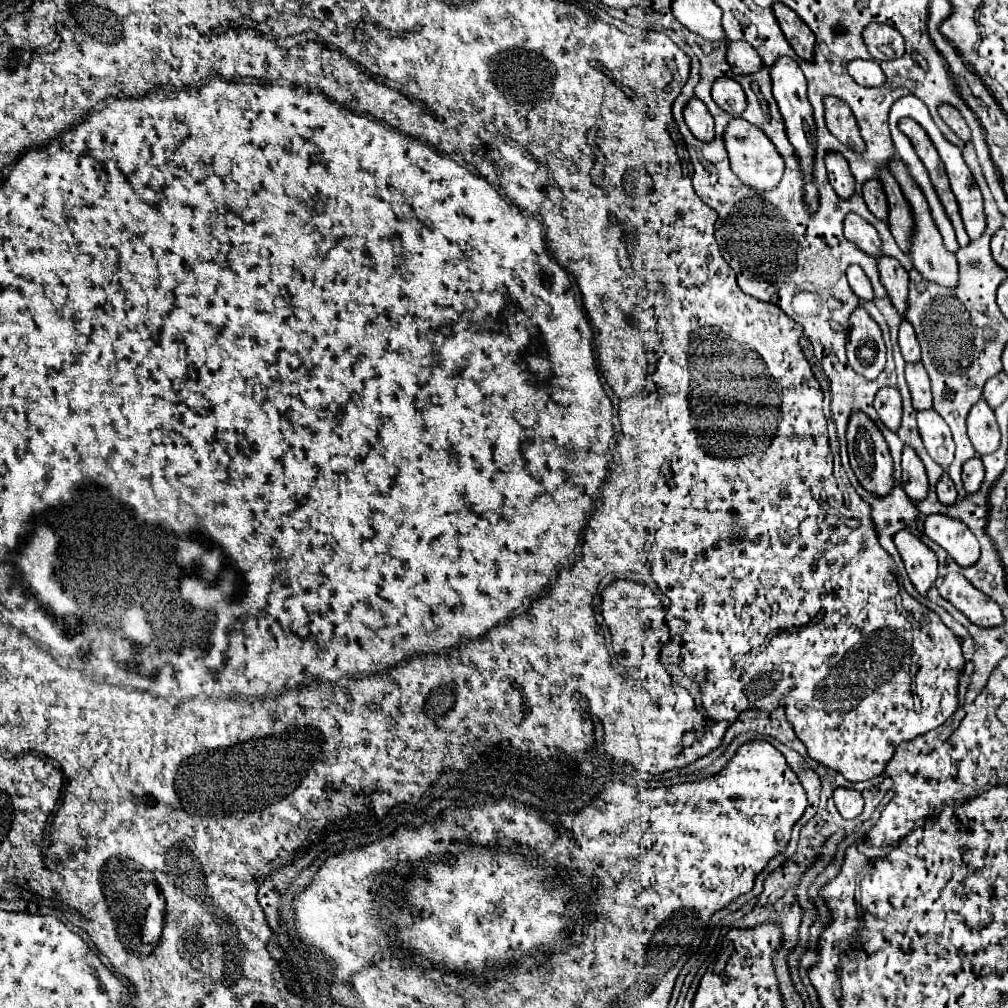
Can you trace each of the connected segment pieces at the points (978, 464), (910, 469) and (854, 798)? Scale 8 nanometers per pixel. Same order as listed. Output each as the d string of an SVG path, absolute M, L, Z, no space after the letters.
M972 457L972 459L966 461L964 467L962 467L964 489L966 489L968 493L978 491L982 479L984 479L984 465L982 465L982 459L980 459L980 457Z
M904 445L902 451L902 489L912 501L920 501L928 493L928 477L922 459L910 445Z
M836 789L834 803L844 819L854 819L864 809L864 797L862 797L862 793L858 793L854 789Z

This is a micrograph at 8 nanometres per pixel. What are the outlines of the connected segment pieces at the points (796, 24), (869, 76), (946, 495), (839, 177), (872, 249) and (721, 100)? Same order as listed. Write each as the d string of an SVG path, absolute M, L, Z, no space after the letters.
M774 3L772 13L774 13L782 33L786 35L788 43L796 51L796 55L806 61L812 61L816 39L814 39L814 33L810 31L810 27L806 23L802 23L800 17L790 7L786 7L782 3Z
M854 59L848 63L848 75L864 87L880 87L884 85L884 71L880 69L878 61L864 61Z
M944 473L936 485L936 493L938 493L938 499L940 503L944 505L952 505L956 501L956 487L952 483L952 479L948 477L948 473Z
M828 151L824 163L826 163L830 185L842 199L848 199L854 193L854 175L848 169L848 161L844 159L842 153Z
M848 213L844 219L844 235L848 241L856 243L862 251L880 257L882 255L882 245L880 245L880 235L878 231L860 215Z
M720 77L712 83L712 99L732 117L740 117L746 109L746 95L742 85L732 77Z

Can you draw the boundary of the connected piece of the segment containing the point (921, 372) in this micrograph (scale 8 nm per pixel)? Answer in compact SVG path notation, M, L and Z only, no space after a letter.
M918 361L914 365L906 365L906 381L912 393L912 403L916 411L930 409L932 407L932 391L930 391L930 379L924 369L924 365Z

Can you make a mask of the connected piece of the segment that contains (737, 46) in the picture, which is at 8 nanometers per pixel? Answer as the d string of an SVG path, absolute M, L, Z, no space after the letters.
M732 41L726 49L726 61L732 67L734 75L748 75L762 69L762 59L756 49L746 41Z

